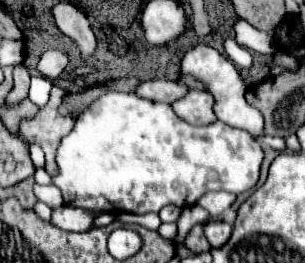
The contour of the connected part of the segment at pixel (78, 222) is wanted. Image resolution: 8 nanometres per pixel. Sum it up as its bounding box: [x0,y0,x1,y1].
[52,206,96,232]

